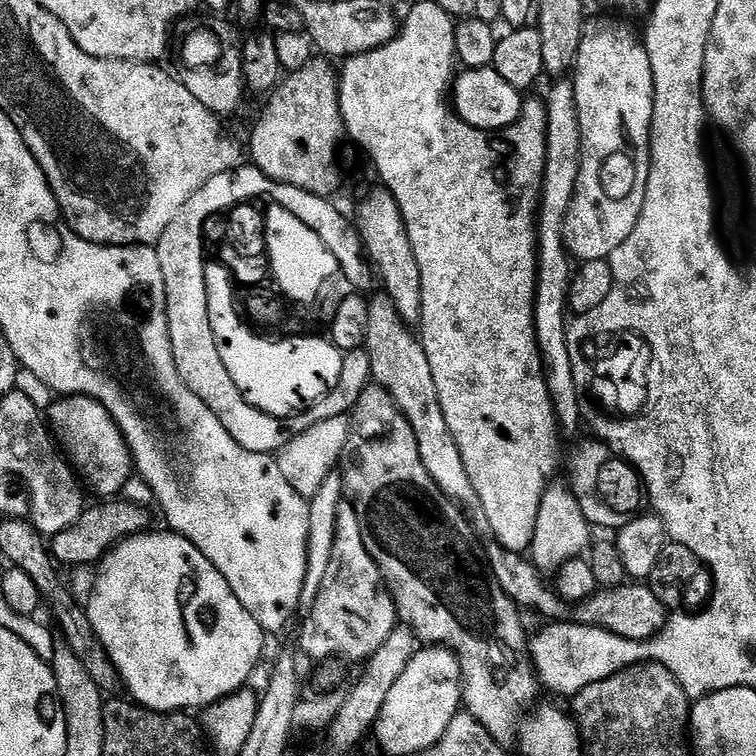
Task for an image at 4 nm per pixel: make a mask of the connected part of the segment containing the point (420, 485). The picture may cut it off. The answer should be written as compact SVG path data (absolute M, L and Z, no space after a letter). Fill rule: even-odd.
M368 386L364 389L364 392L357 398L355 407L350 412L350 420L362 420L364 422L364 426L362 426L364 436L362 438L370 438L370 440L360 440L362 450L354 452L354 454L358 454L358 466L346 470L346 475L342 477L343 491L346 493L348 500L349 498L353 500L349 501L355 505L356 517L360 519L364 533L364 545L370 554L370 558L374 558L374 562L380 568L380 575L384 577L388 594L391 596L393 604L396 605L399 623L407 628L421 645L447 648L449 652L456 656L456 662L460 667L463 707L498 743L505 746L511 745L511 740L513 743L518 736L517 728L522 720L520 715L527 708L534 707L536 699L539 698L540 692L542 693L540 677L536 674L530 655L530 640L527 635L524 637L524 624L520 621L521 609L502 590L502 586L498 586L498 582L493 580L489 565L486 563L485 553L482 551L482 544L480 548L479 542L476 541L475 530L468 525L468 520L464 517L463 510L460 509L463 507L457 501L451 500L436 485L434 478L426 470L418 450L418 438L414 438L414 430L410 426L410 422L406 422L402 410L398 410L394 398L390 398L390 394L385 388Z

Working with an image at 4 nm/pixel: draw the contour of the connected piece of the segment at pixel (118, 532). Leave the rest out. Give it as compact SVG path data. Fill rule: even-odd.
M116 498L100 502L100 505L85 509L78 522L59 532L51 539L50 551L55 561L66 564L99 563L105 554L122 539L140 535L142 531L149 531L152 527L152 516L148 509L134 503Z

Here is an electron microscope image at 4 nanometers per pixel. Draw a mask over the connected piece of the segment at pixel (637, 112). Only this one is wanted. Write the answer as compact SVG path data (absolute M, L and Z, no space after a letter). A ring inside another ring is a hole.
M585 19L584 32L574 63L574 87L576 89L576 113L580 119L580 173L576 179L576 193L568 216L564 220L564 247L577 261L608 260L611 253L625 242L634 230L642 212L643 194L646 192L648 168L652 164L652 119L654 118L654 84L648 51L644 49L641 37L636 36L624 24L616 20ZM624 144L632 148L632 161L624 176L628 179L628 193L625 196L611 196L604 189L604 163L611 156L623 150Z

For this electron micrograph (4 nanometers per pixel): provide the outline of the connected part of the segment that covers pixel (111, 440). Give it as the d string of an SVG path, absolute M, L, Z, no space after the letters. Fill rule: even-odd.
M61 395L53 399L46 412L46 420L63 455L82 477L83 483L89 489L92 487L100 498L119 497L123 493L120 491L127 486L128 479L134 476L133 456L128 441L120 433L120 427L106 406L89 396Z

